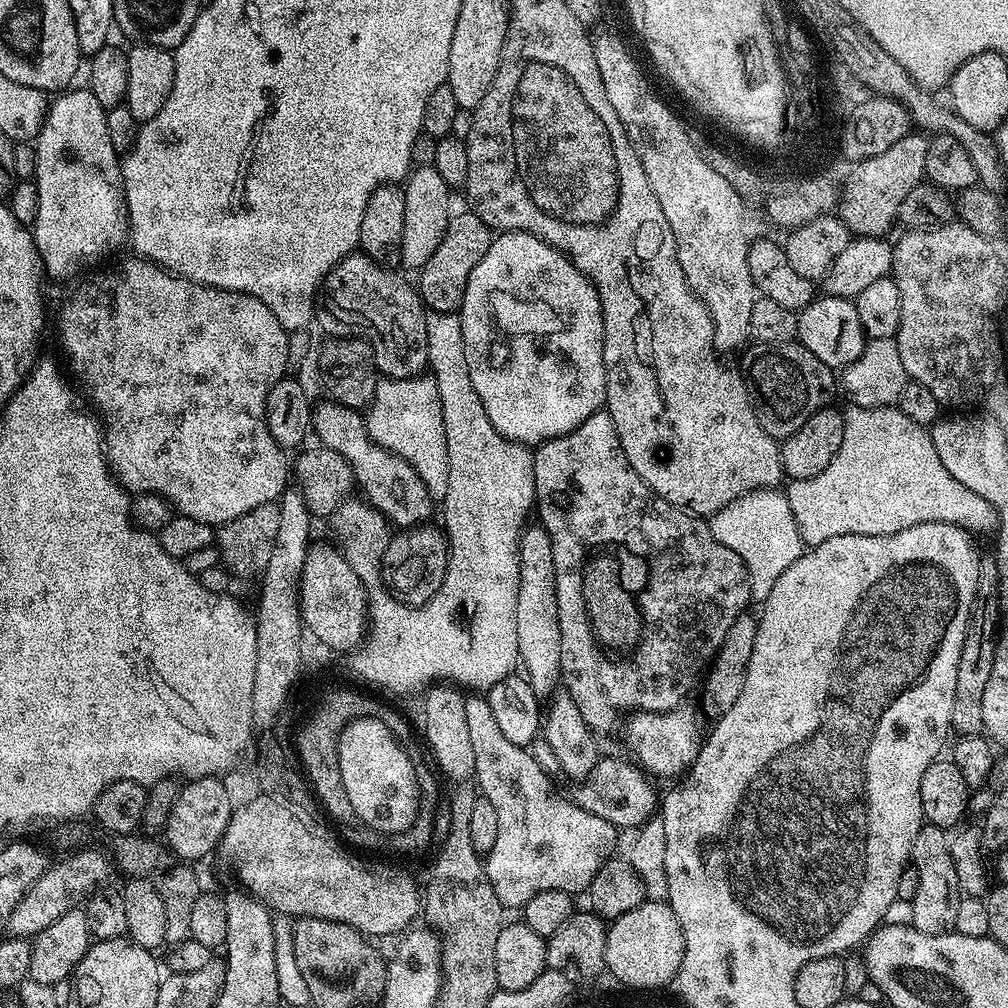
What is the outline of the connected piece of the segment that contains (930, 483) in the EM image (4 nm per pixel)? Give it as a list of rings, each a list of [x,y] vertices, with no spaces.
[[[856,405],[849,407],[849,411],[845,411],[844,430],[842,438],[842,446],[839,447],[838,454],[834,456],[834,460],[830,462],[826,470],[816,475],[810,480],[791,481],[789,488],[786,488],[786,495],[790,502],[792,513],[795,516],[796,525],[799,528],[800,536],[803,538],[805,545],[816,547],[830,538],[841,537],[842,534],[858,534],[859,536],[892,536],[900,533],[902,530],[909,529],[910,526],[925,524],[926,522],[942,522],[943,524],[957,524],[961,528],[976,533],[995,531],[999,527],[997,511],[984,498],[967,490],[966,486],[958,482],[956,478],[942,465],[942,460],[938,456],[938,450],[934,447],[934,442],[929,429],[925,426],[918,425],[914,420],[910,420],[897,407],[890,408],[860,408]]]

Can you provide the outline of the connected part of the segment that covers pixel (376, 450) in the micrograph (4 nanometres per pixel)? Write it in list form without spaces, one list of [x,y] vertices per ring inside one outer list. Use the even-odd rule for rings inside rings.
[[[327,402],[315,405],[312,414],[312,432],[323,447],[334,450],[346,458],[352,468],[355,483],[364,491],[363,499],[373,508],[377,508],[397,529],[407,530],[427,525],[432,516],[434,497],[428,492],[426,482],[416,473],[416,467],[409,460],[386,450],[368,432],[368,421],[355,408],[347,408],[344,404]]]

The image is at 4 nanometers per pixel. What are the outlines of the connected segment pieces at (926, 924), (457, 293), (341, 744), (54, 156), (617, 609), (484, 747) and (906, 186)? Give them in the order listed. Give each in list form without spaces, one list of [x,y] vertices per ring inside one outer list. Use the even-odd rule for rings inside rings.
[[[925,822],[914,838],[910,867],[918,870],[918,890],[910,902],[911,927],[918,929],[922,934],[935,936],[953,931],[958,922],[958,902],[962,893],[958,886],[958,874],[954,874],[954,858],[950,858],[949,833]]]
[[[465,210],[458,213],[457,211],[451,217],[441,244],[418,272],[420,276],[418,291],[428,312],[459,313],[460,303],[466,294],[466,282],[470,270],[474,270],[474,266],[482,262],[486,250],[490,250],[493,239],[493,229],[488,228],[486,222],[482,222],[482,218],[478,218],[475,212]]]
[[[362,717],[352,720],[339,734],[337,742],[338,766],[341,767],[341,782],[355,812],[355,819],[363,827],[379,834],[406,831],[414,822],[419,806],[419,787],[416,784],[415,768],[403,746],[392,736],[383,719]]]
[[[75,88],[59,93],[49,105],[48,114],[44,119],[43,126],[34,141],[35,147],[35,168],[32,177],[33,183],[38,190],[38,218],[32,225],[33,240],[36,249],[39,252],[41,267],[43,271],[54,278],[68,278],[84,268],[92,265],[94,262],[102,259],[110,252],[118,249],[129,239],[128,231],[128,207],[124,201],[124,176],[120,154],[114,150],[113,143],[110,140],[110,132],[107,129],[106,118],[107,109],[101,106],[94,94],[87,88],[74,90]]]
[[[607,410],[590,414],[582,426],[566,436],[553,440],[545,440],[535,449],[532,457],[534,462],[534,478],[536,479],[535,511],[540,511],[539,523],[544,525],[546,534],[550,534],[550,546],[554,546],[554,574],[556,575],[556,593],[558,594],[558,626],[562,634],[560,647],[560,673],[562,688],[574,698],[574,706],[578,706],[586,726],[594,734],[608,732],[620,720],[623,712],[647,714],[650,712],[675,712],[680,703],[688,696],[692,687],[697,687],[698,681],[705,675],[706,669],[712,663],[712,657],[722,646],[730,626],[745,615],[747,604],[752,600],[750,590],[751,578],[746,566],[734,550],[726,550],[718,538],[714,538],[711,527],[703,519],[697,518],[682,508],[676,508],[660,496],[655,496],[638,478],[634,466],[626,458],[622,450],[622,442],[618,438],[618,430]]]
[[[468,694],[464,701],[466,723],[474,749],[474,780],[483,799],[491,802],[498,813],[498,838],[486,854],[490,886],[494,886],[494,894],[498,894],[498,902],[505,909],[520,910],[526,902],[530,902],[530,898],[534,898],[534,894],[542,894],[542,890],[583,893],[590,886],[594,874],[598,874],[600,867],[615,853],[612,851],[616,848],[617,828],[606,822],[606,818],[598,818],[598,814],[590,814],[569,799],[562,800],[552,794],[549,773],[540,769],[528,749],[514,746],[514,742],[506,742],[506,738],[502,738],[498,722],[494,722],[494,714],[490,714],[487,695]]]
[[[909,134],[898,138],[890,150],[882,150],[882,154],[874,154],[874,158],[866,158],[855,165],[856,168],[848,176],[848,182],[842,186],[842,197],[838,203],[838,216],[852,234],[857,237],[883,237],[884,231],[893,223],[897,223],[900,214],[900,203],[910,190],[918,184],[925,183],[926,156],[928,154],[929,137],[924,134]]]

